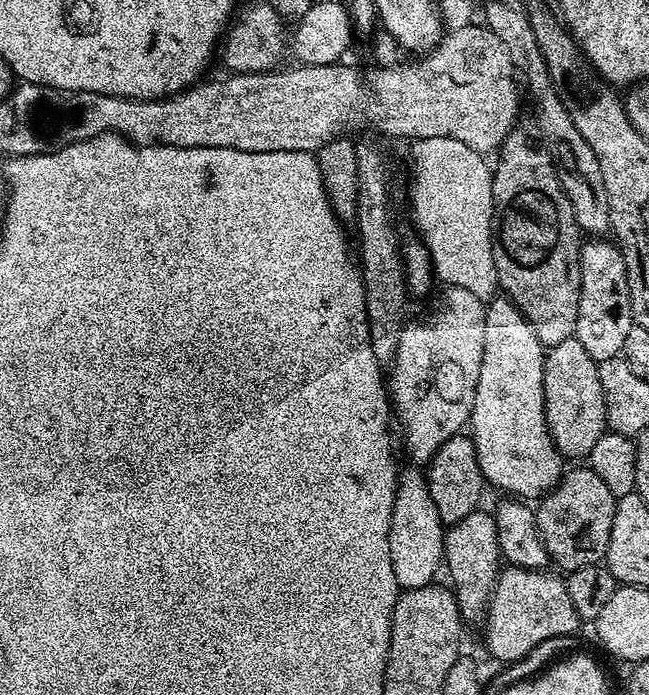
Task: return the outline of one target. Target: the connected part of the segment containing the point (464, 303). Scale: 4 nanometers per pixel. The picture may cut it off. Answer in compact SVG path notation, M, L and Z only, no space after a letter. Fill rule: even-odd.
M448 286L443 290L445 292L440 305L425 320L417 324L405 323L398 338L396 360L390 365L390 379L386 384L395 419L396 416L400 419L400 428L404 431L404 448L410 459L421 462L431 460L442 442L461 435L469 427L482 366L482 341L486 330L485 301L478 294L470 294L470 290L465 288Z

